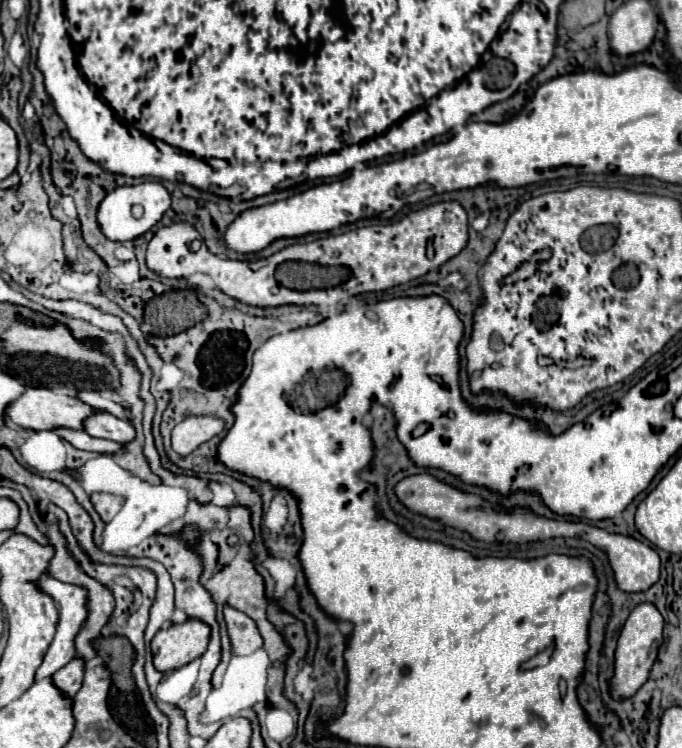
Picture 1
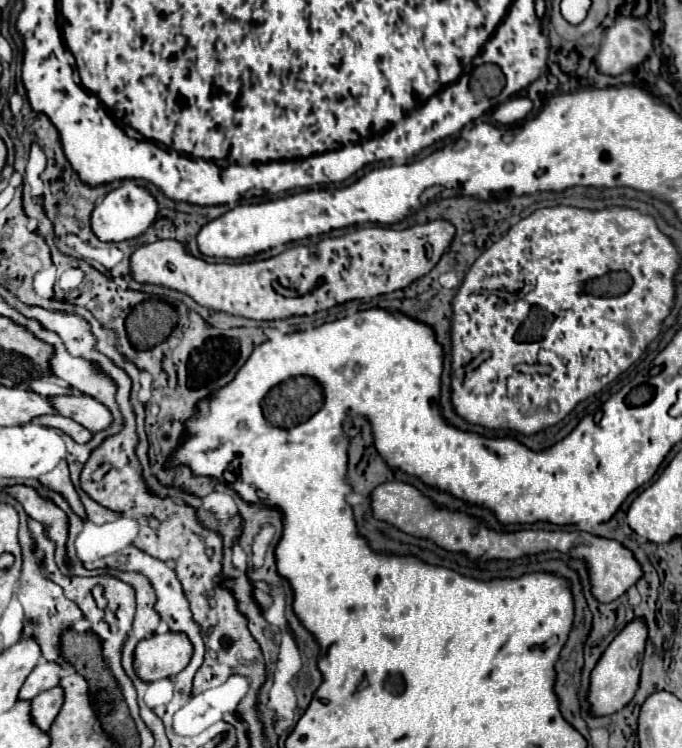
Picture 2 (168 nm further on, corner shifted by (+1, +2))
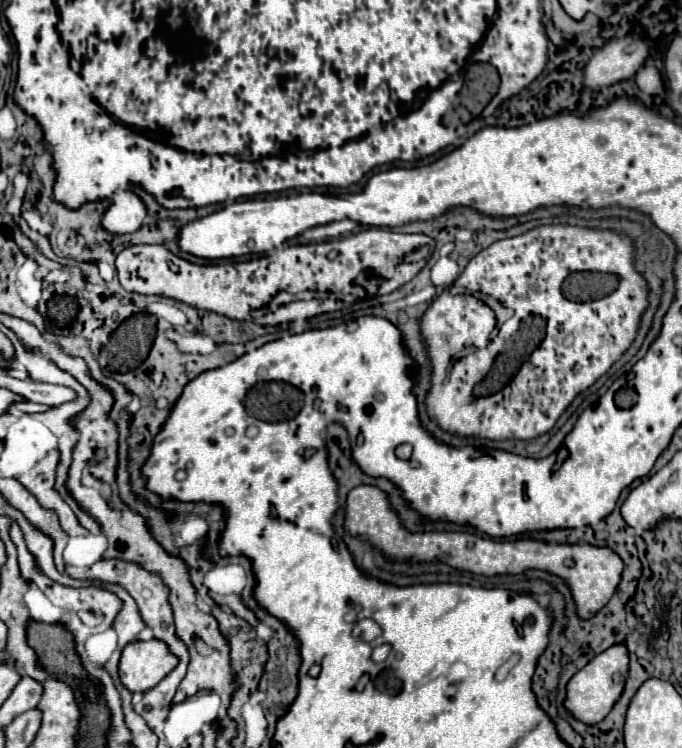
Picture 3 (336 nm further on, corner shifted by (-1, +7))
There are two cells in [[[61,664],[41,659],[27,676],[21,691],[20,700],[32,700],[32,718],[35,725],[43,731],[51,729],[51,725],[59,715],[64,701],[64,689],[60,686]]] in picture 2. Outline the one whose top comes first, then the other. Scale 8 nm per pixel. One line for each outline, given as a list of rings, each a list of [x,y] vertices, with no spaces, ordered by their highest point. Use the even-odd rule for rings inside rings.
[[[41,659],[31,674],[27,676],[19,692],[19,699],[32,700],[44,690],[50,690],[50,688],[57,686],[60,684],[61,671],[62,666],[58,662]]]
[[[57,684],[50,690],[44,690],[44,692],[37,694],[32,699],[32,718],[35,720],[35,725],[43,731],[51,729],[51,725],[59,715],[61,706],[64,701],[64,689]]]

